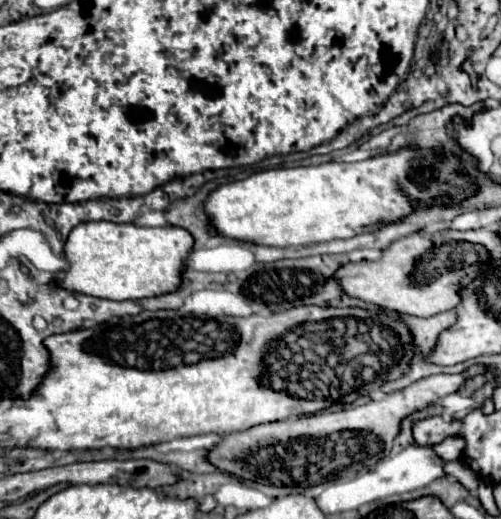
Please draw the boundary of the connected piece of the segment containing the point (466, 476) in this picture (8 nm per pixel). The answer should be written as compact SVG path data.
M457 459L457 461L451 461L445 465L445 473L453 479L457 479L469 493L475 493L479 483L481 483L481 477L463 461L463 459Z

